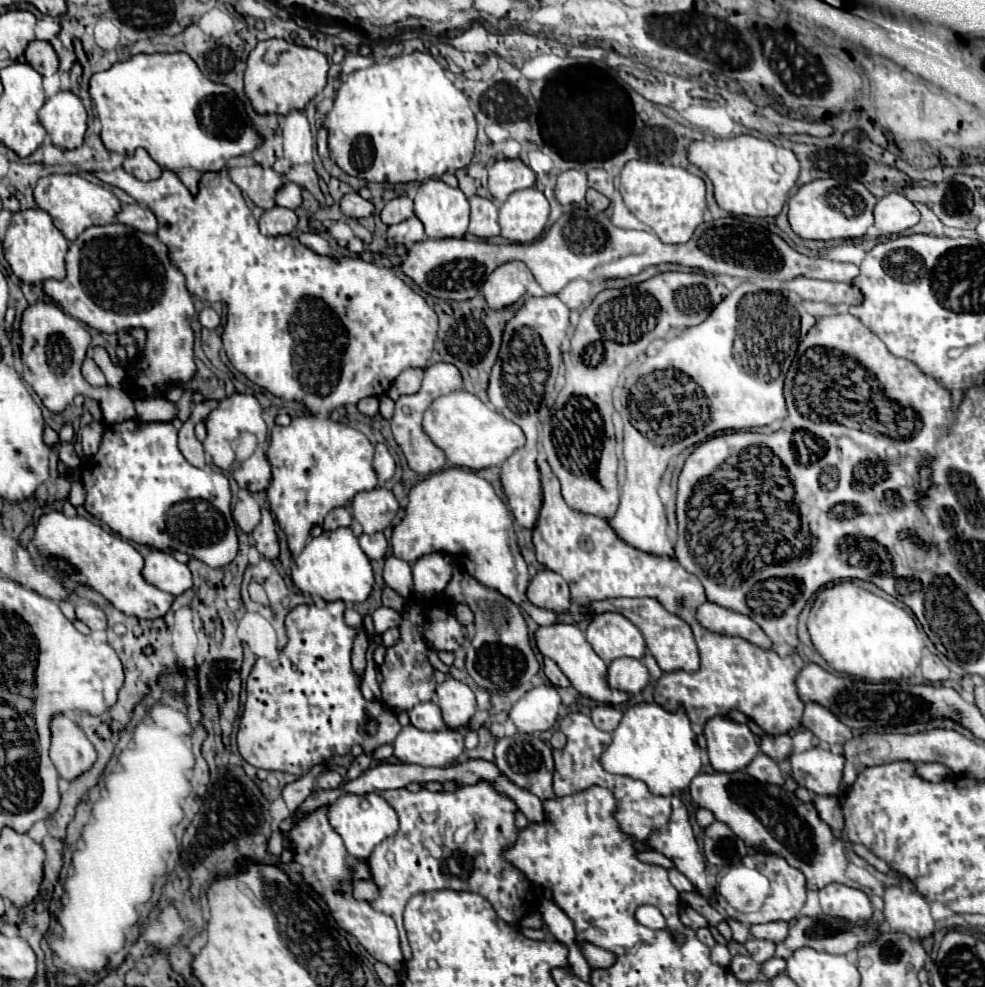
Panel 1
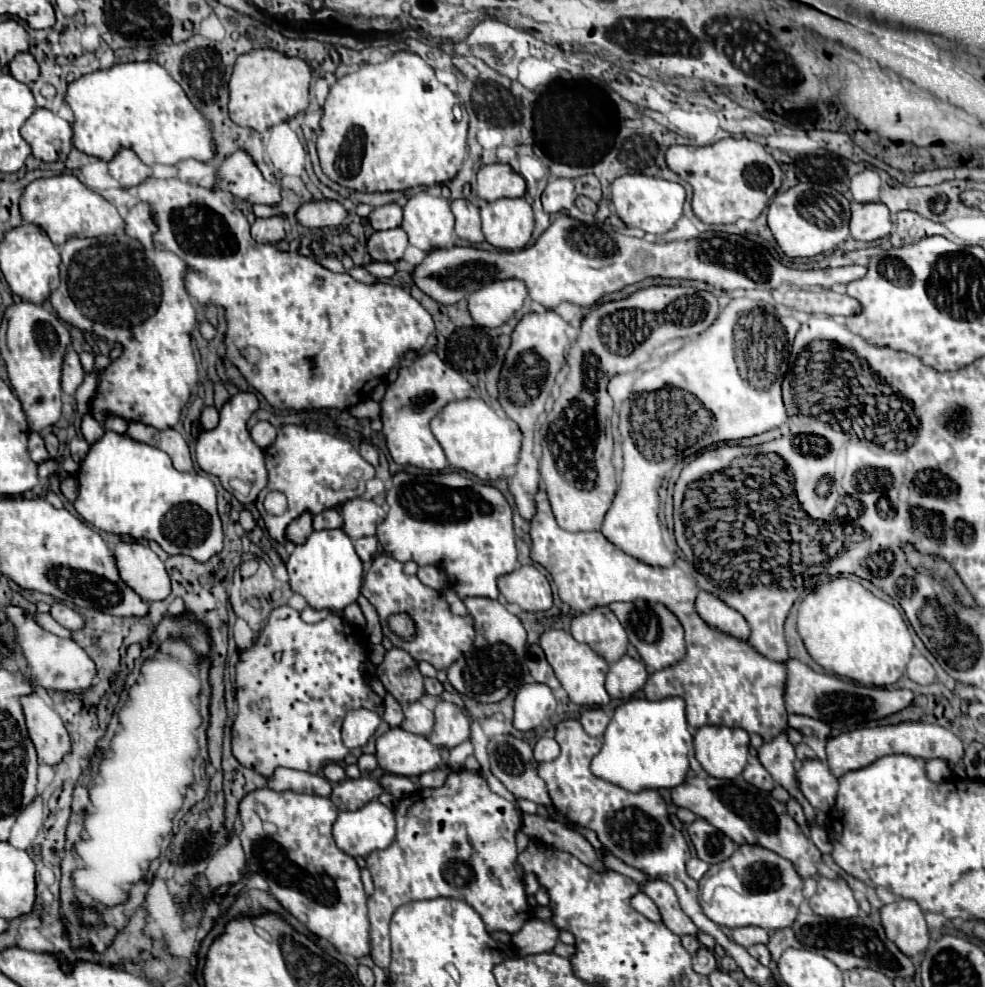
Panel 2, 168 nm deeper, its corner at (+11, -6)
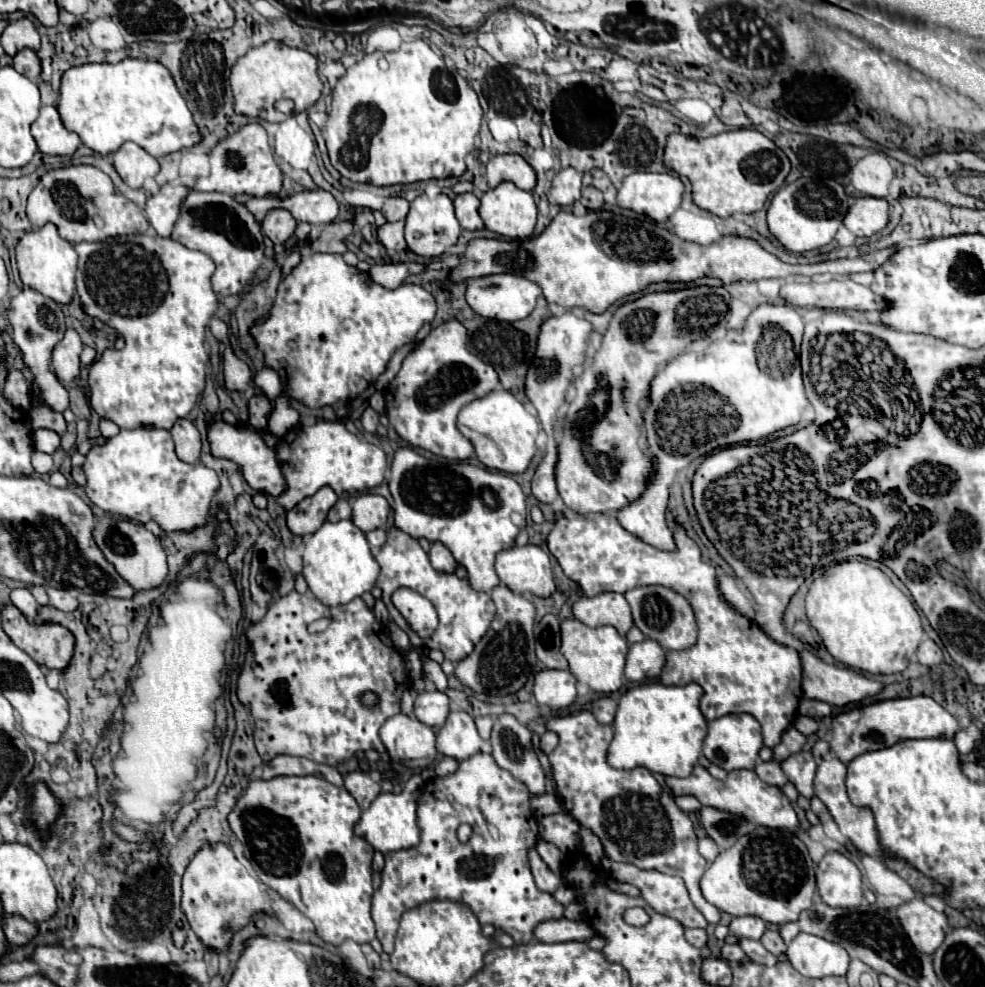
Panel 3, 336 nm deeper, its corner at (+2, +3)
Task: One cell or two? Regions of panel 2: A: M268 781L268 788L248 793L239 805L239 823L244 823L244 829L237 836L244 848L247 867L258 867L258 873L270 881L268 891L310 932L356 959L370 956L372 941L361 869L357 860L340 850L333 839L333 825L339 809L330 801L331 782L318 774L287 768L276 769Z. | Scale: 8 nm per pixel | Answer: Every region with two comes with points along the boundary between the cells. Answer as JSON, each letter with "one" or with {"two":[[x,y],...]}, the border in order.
{"A":{"two":[[268,788],[278,791],[293,790],[305,794],[318,794],[329,798]]}}

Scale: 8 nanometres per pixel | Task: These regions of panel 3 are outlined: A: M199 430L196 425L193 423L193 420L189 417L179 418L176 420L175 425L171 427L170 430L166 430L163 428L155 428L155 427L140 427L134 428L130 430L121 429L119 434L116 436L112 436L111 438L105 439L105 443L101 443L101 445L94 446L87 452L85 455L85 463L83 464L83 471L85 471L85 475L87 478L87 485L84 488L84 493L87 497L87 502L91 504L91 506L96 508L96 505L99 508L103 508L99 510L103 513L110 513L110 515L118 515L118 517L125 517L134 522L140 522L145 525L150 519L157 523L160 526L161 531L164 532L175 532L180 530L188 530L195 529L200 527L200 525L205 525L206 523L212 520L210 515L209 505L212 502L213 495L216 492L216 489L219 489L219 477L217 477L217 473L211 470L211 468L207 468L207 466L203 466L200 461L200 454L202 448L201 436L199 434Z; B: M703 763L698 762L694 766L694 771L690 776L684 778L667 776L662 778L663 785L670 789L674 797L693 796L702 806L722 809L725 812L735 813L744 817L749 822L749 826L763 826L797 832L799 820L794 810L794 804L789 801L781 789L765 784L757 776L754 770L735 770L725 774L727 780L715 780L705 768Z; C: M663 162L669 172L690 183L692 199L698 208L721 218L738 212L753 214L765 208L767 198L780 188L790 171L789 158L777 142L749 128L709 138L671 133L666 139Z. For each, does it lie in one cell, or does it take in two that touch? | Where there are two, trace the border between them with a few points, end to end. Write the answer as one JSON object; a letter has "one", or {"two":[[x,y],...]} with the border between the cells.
{"A":{"two":[[170,430],[169,433],[176,455],[183,461],[199,461]]},"B":"one","C":"one"}

